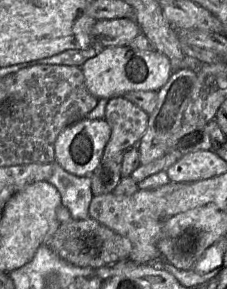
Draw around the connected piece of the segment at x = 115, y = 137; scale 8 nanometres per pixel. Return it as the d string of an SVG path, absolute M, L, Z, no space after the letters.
M125 97L108 99L105 120L111 128L111 135L102 155L102 163L136 146L146 131L148 119L148 113Z

